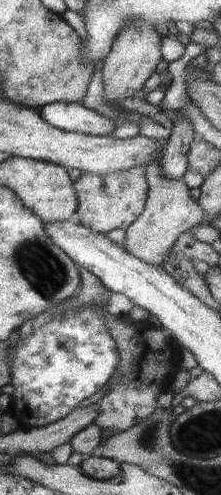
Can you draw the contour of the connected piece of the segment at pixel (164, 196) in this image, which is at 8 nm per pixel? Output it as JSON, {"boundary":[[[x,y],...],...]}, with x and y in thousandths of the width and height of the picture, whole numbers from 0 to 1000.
{"boundary":[[[715,311],[656,339],[674,376],[670,400],[647,430],[575,461],[561,499],[593,515],[688,533],[724,535],[760,517],[805,479],[910,453],[928,424],[869,400],[864,380],[833,362],[765,362],[733,347],[733,311]]]}

